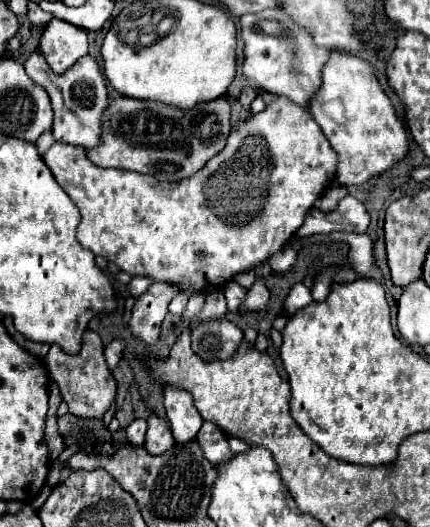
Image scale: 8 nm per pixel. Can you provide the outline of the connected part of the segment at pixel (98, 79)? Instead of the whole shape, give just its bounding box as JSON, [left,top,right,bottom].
[23,51,107,147]

